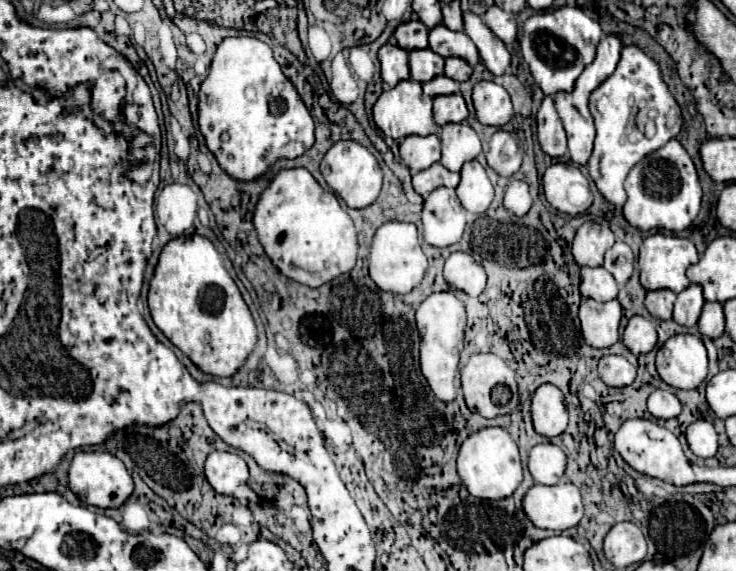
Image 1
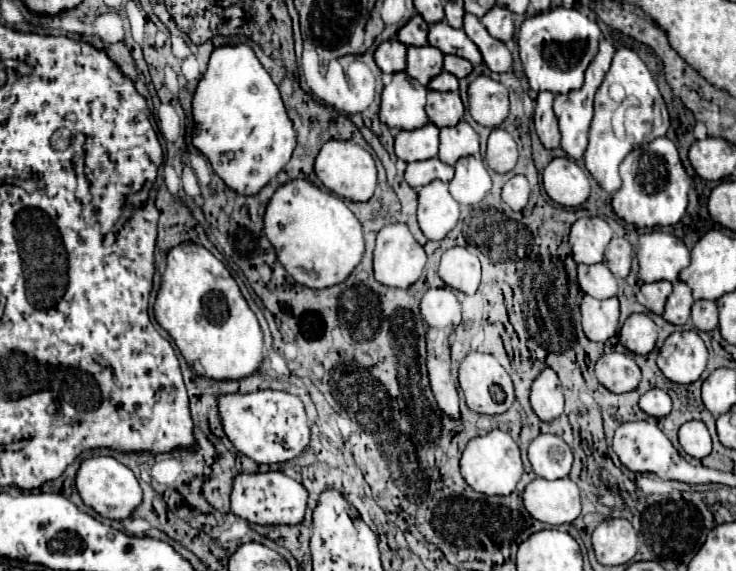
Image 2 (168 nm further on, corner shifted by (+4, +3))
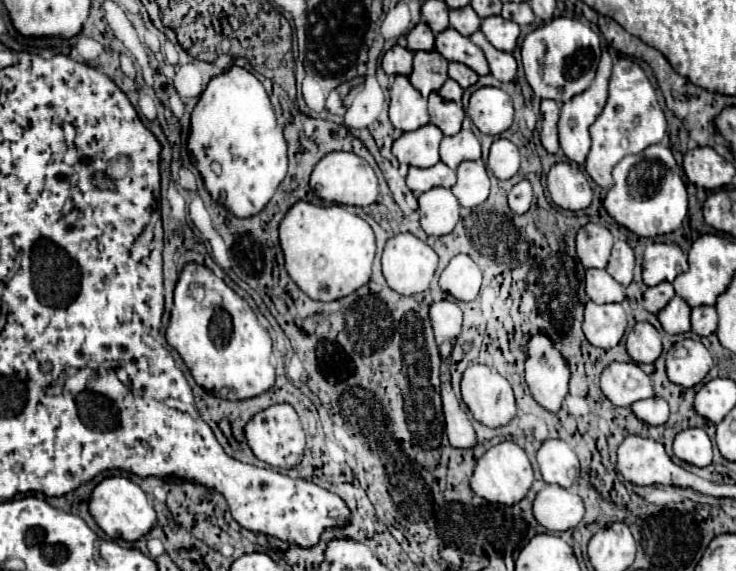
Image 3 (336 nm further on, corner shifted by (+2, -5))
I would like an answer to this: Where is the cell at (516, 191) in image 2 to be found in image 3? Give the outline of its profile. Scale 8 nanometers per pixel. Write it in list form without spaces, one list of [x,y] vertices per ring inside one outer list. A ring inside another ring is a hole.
[[[523,179],[509,191],[509,207],[513,213],[523,215],[529,211],[529,205],[531,205],[531,183]]]

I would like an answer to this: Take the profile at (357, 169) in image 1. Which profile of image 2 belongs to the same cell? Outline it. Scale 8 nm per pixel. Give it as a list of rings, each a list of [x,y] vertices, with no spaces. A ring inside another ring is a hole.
[[[327,141],[315,159],[315,173],[327,189],[349,201],[369,201],[377,187],[377,169],[371,153],[351,141]]]

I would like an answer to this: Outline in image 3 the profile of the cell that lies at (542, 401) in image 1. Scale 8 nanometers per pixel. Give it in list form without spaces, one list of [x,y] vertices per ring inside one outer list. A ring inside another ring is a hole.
[[[547,335],[533,337],[527,343],[527,353],[525,381],[531,389],[531,395],[543,409],[557,413],[563,397],[567,395],[567,361],[563,361],[561,353],[553,347],[553,341]]]

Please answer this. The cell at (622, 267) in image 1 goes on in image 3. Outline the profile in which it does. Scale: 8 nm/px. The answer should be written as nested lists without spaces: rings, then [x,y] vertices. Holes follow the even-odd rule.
[[[615,241],[611,257],[609,257],[607,273],[611,273],[611,277],[615,277],[615,281],[619,281],[621,285],[627,287],[633,279],[633,267],[635,267],[633,249],[625,241]]]

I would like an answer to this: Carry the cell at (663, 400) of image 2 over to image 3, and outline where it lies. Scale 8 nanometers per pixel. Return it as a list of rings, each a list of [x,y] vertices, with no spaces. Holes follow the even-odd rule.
[[[649,397],[631,405],[633,413],[647,425],[665,425],[669,419],[669,405],[663,397]]]

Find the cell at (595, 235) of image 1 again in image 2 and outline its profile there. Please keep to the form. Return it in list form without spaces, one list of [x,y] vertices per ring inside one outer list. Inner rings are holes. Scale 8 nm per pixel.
[[[581,217],[573,223],[569,243],[575,263],[601,263],[603,251],[613,237],[613,229],[601,217]]]

